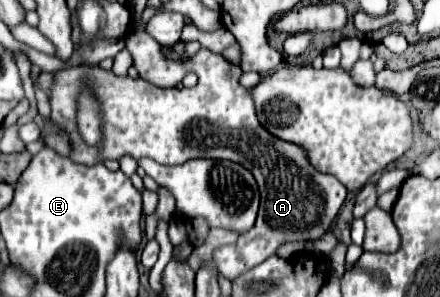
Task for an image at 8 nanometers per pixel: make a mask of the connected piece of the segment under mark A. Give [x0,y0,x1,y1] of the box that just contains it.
[49,48,347,280]

